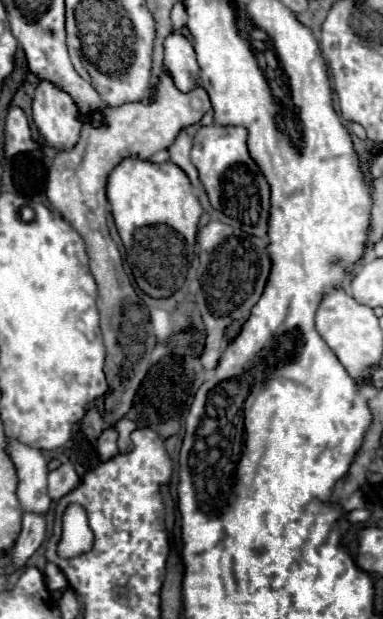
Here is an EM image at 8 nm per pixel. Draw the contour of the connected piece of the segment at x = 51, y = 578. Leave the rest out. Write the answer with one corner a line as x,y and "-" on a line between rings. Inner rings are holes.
47,563
43,573
45,573
45,583
47,583
49,591
57,591
57,589
65,589
67,587
67,579
63,577
63,573
61,573
61,569
57,565

